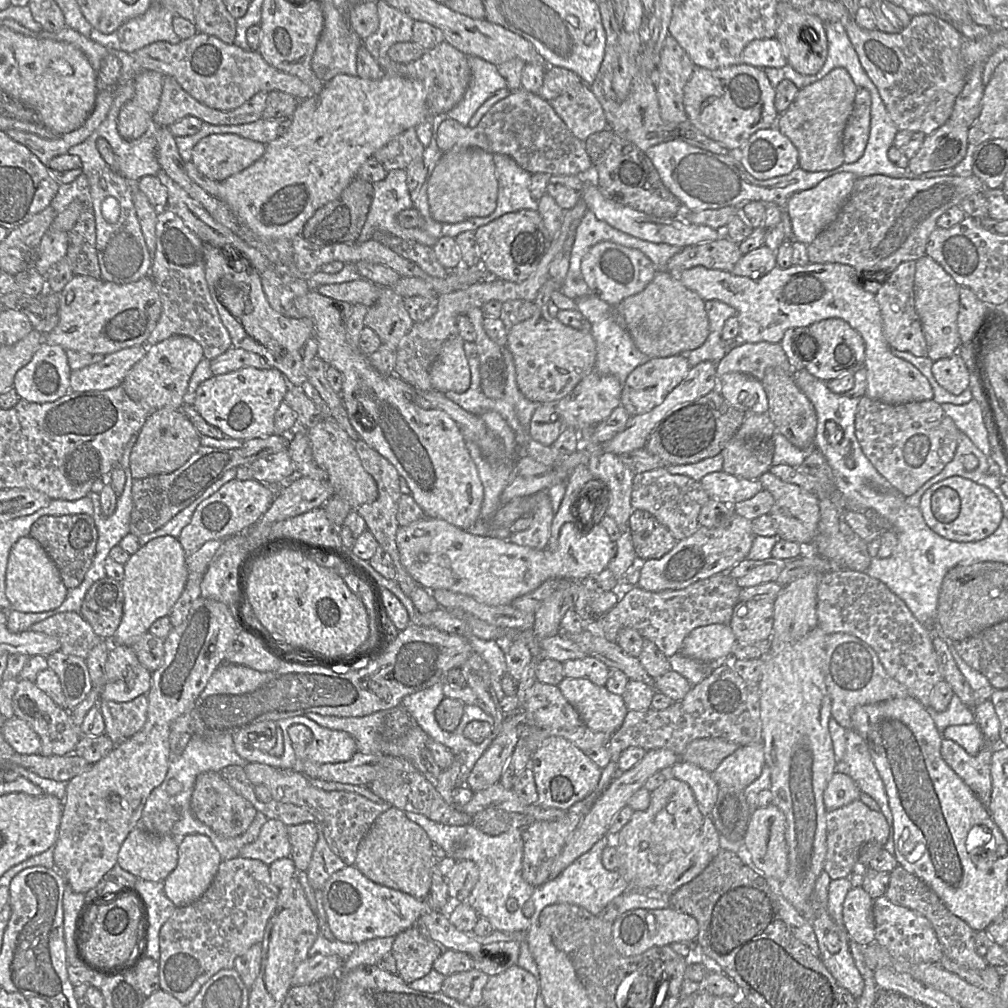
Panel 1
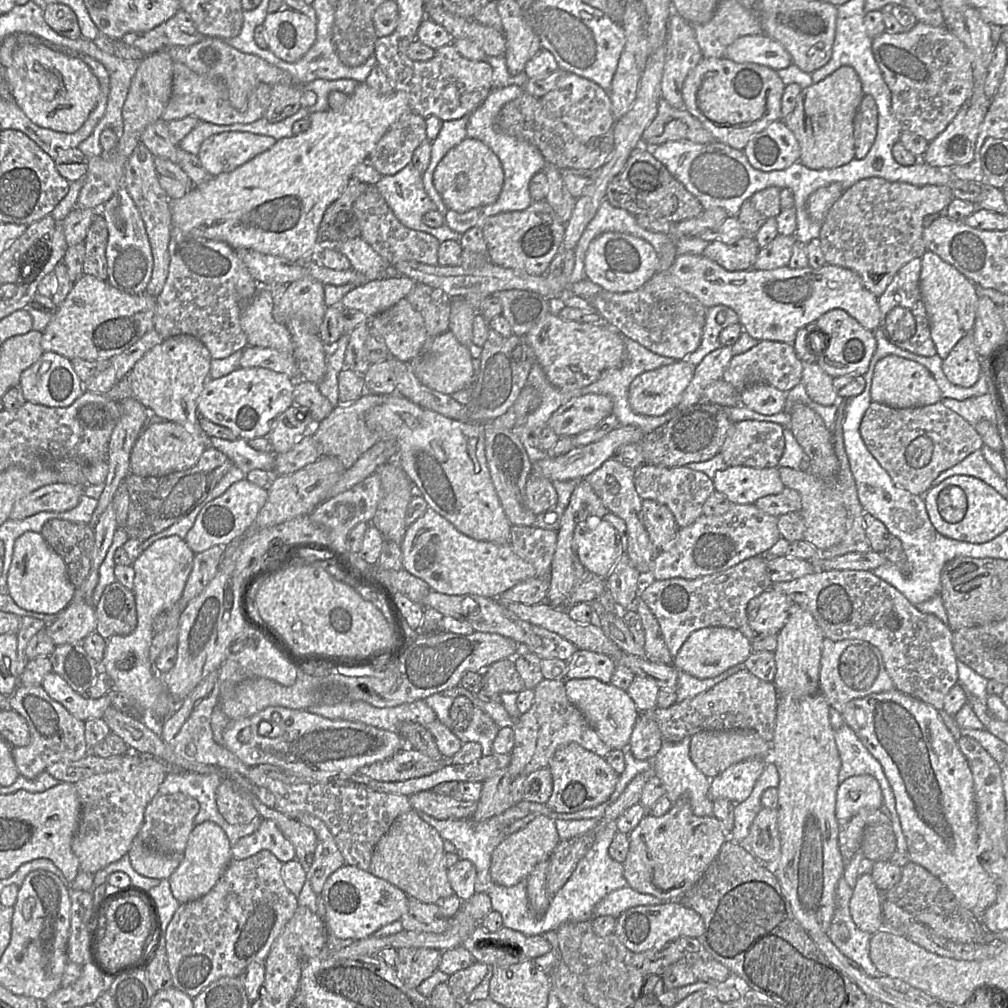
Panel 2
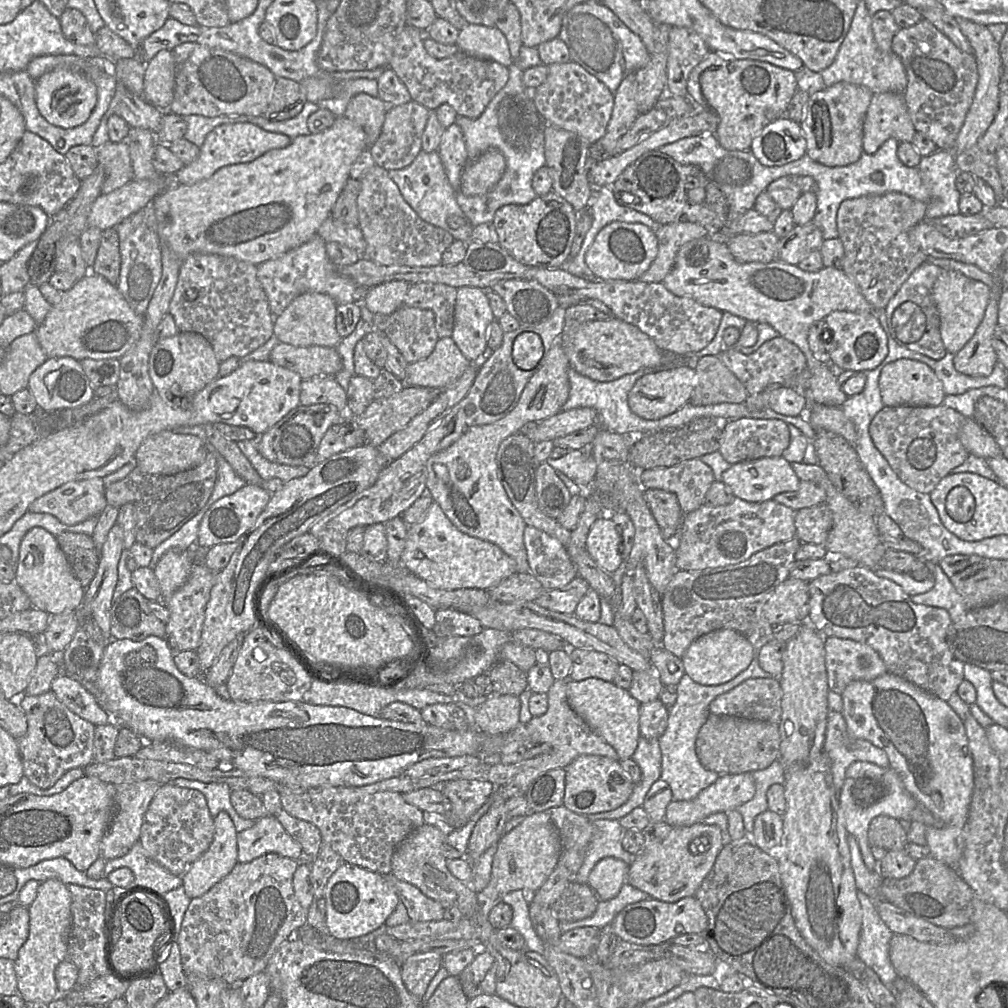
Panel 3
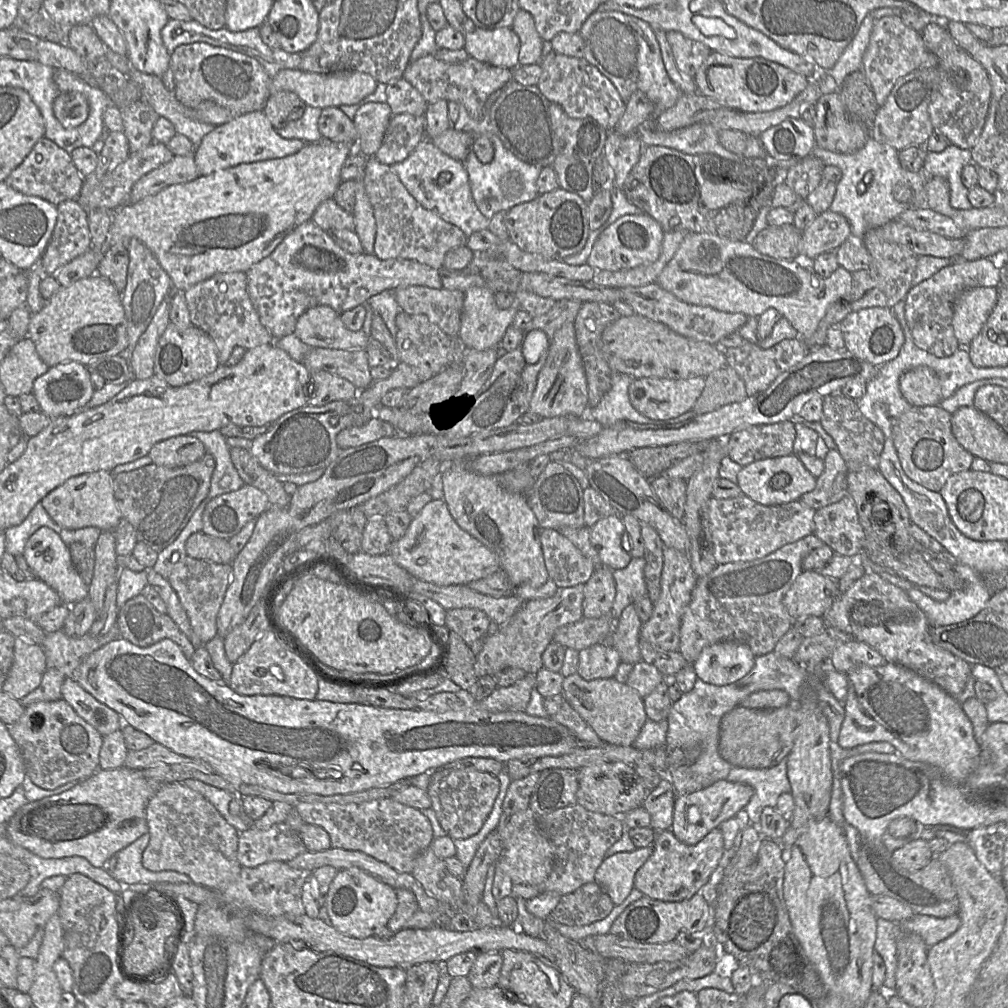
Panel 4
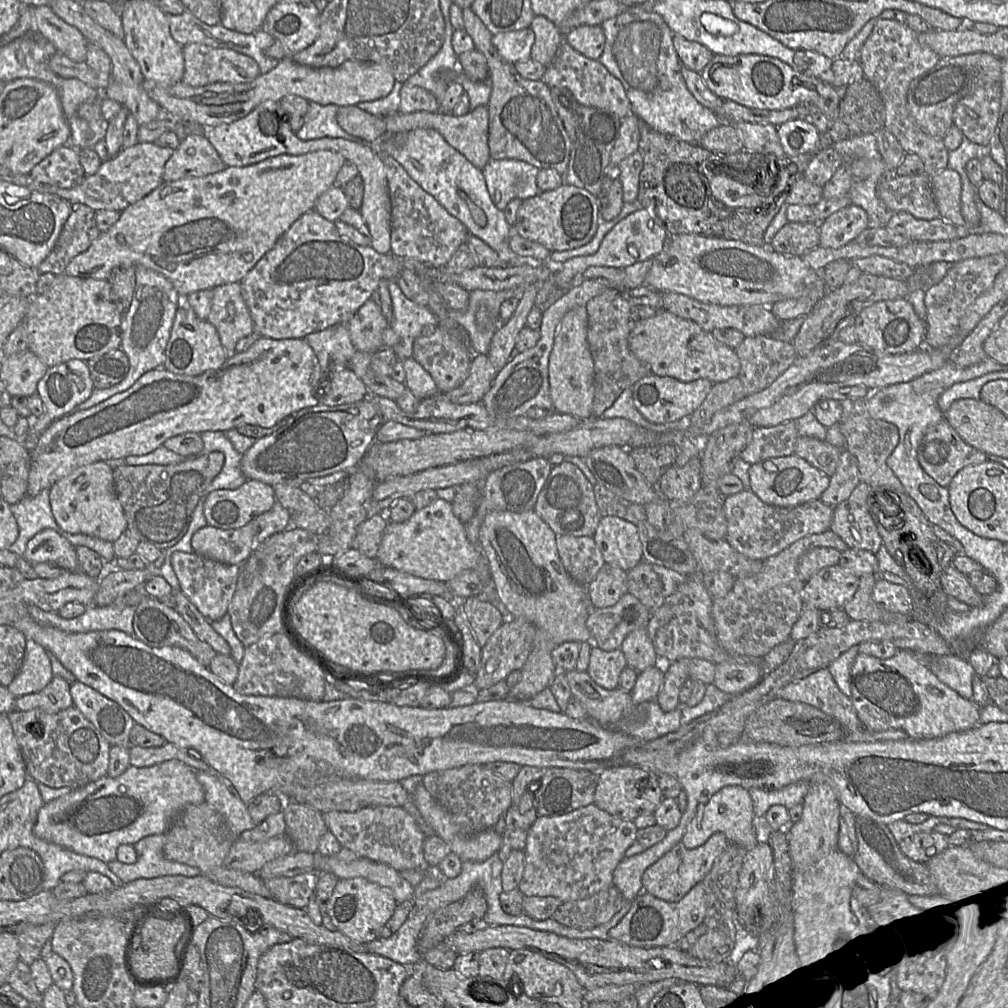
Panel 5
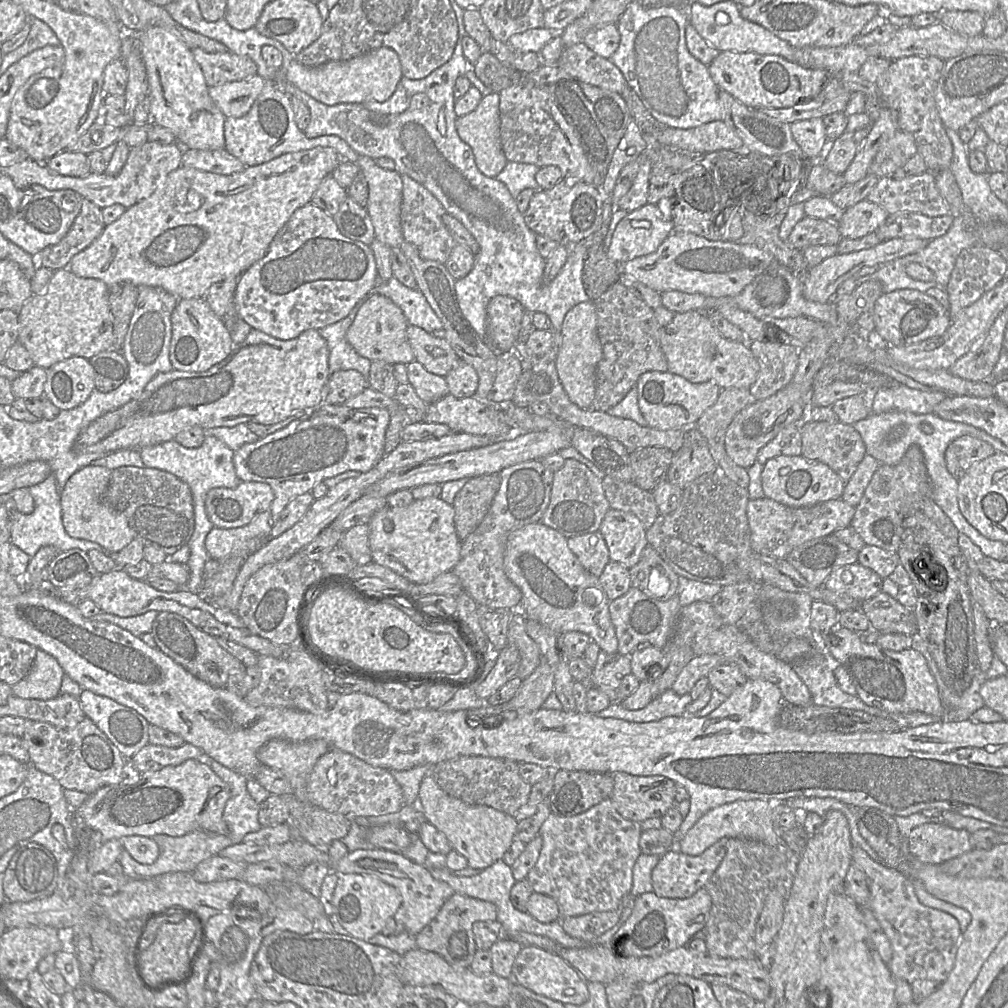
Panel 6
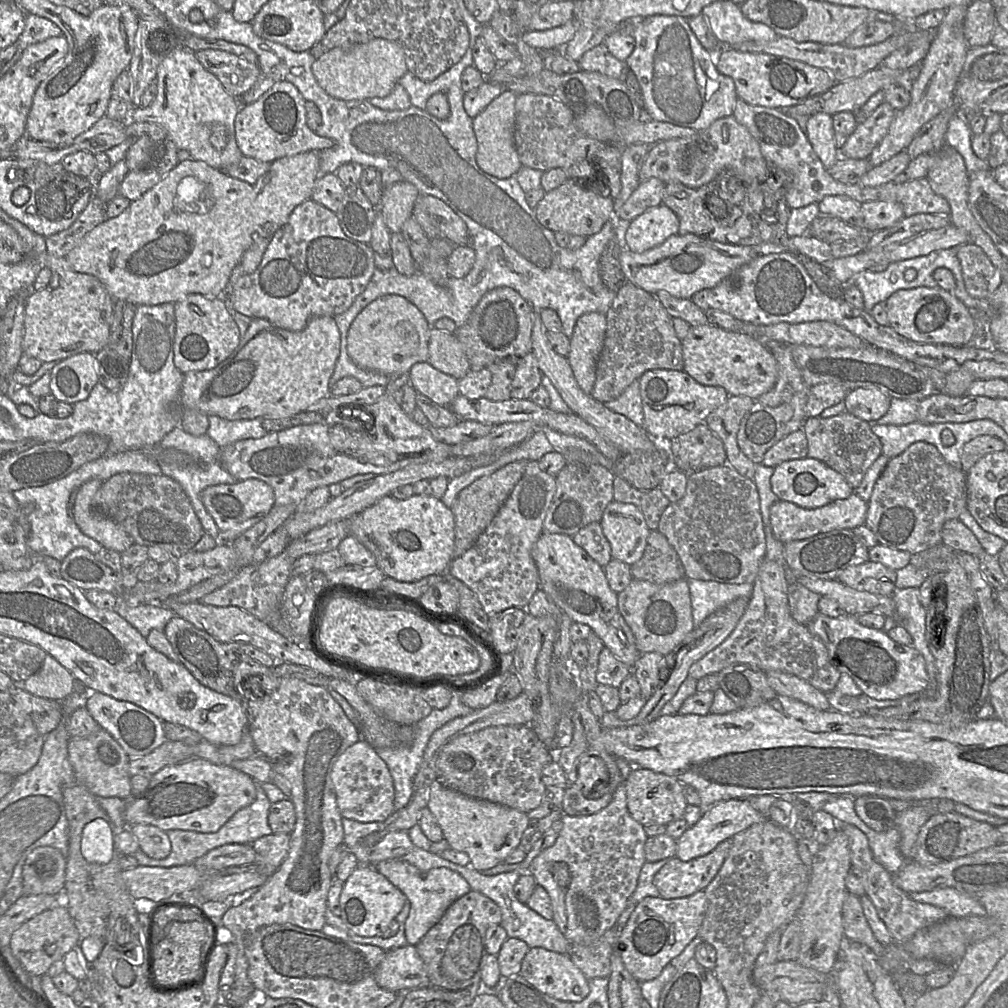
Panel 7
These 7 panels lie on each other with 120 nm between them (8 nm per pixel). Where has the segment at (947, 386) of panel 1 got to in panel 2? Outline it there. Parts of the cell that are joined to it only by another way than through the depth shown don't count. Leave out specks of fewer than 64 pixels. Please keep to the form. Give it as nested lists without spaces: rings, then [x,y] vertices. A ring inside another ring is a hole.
[[[972,329],[950,351],[942,362],[946,378],[954,385],[973,386],[980,378],[980,357],[976,351]]]

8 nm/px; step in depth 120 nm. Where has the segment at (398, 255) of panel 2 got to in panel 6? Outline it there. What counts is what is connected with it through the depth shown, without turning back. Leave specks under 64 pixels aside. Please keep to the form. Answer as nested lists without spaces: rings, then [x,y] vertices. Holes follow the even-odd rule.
[[[406,174],[401,175],[401,178],[401,228],[404,241],[414,245],[423,259],[445,264],[454,247],[458,245],[443,222],[442,217],[446,211],[439,200],[422,184]]]

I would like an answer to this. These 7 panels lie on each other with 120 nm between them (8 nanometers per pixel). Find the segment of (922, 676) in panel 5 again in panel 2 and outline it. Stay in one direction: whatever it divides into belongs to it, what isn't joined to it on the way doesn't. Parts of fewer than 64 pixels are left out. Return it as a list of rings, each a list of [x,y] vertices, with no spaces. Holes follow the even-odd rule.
[[[894,689],[851,700],[842,715],[845,724],[855,732],[884,770],[895,797],[910,862],[936,876],[964,908],[981,918],[985,910],[995,902],[998,889],[977,854],[978,821],[972,772],[957,739],[944,724],[940,712],[918,698]]]

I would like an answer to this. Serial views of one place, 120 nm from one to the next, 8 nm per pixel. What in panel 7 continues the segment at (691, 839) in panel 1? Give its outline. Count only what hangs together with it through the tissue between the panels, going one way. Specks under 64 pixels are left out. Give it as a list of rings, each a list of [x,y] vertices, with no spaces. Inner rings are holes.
[[[732,839],[719,843],[710,853],[682,861],[674,856],[654,876],[660,897],[683,898],[704,890],[718,874],[732,846]]]

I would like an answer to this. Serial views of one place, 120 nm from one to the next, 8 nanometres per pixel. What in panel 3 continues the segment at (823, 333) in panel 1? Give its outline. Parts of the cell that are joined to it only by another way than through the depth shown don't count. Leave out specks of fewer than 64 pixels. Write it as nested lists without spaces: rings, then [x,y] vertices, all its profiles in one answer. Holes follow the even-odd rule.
[[[834,311],[824,318],[828,332],[825,332],[827,362],[836,371],[866,372],[880,365],[888,353],[888,336],[883,329],[877,312],[856,313],[849,311]]]

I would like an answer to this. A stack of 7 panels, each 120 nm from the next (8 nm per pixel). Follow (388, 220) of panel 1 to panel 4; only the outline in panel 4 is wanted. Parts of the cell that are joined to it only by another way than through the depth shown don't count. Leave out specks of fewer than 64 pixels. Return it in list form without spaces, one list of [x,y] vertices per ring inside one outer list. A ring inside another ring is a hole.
[[[424,137],[405,160],[391,165],[391,169],[422,207],[457,226],[467,237],[488,228],[490,219],[480,212],[474,202],[464,163],[445,154],[431,139]]]

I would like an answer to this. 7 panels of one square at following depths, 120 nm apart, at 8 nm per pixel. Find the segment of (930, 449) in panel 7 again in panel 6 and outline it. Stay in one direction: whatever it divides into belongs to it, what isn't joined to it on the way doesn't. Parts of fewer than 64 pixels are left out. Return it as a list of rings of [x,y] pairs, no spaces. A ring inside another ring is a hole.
[[[911,445],[896,465],[880,465],[874,473],[864,494],[855,507],[850,523],[867,546],[876,546],[896,553],[901,544],[902,522],[914,515],[920,500],[933,500],[933,489],[927,473],[923,452],[918,445]]]

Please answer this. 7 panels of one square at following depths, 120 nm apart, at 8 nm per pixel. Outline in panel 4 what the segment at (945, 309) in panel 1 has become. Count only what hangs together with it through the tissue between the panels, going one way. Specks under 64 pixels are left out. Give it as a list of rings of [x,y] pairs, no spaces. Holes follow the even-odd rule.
[[[977,287],[963,291],[954,301],[952,326],[960,347],[967,347],[980,332],[995,306],[996,287]]]

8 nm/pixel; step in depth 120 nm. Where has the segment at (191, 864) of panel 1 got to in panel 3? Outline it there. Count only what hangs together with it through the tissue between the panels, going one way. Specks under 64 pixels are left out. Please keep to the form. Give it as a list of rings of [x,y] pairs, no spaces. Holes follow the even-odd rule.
[[[222,811],[213,820],[214,836],[211,845],[182,876],[182,887],[191,899],[205,894],[238,863],[238,833],[232,819]]]

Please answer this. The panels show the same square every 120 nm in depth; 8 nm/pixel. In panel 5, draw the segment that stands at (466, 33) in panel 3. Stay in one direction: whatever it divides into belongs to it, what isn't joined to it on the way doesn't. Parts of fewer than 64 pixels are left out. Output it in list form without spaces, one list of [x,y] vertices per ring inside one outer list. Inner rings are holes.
[[[530,27],[494,34],[492,43],[498,54],[509,63],[530,59],[535,34]]]

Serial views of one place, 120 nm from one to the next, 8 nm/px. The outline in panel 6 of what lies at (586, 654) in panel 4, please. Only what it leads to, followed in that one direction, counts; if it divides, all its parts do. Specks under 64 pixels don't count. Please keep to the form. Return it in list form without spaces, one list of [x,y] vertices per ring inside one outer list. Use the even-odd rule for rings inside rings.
[[[601,650],[592,669],[591,686],[616,691],[622,679],[631,673],[630,655],[610,654]]]

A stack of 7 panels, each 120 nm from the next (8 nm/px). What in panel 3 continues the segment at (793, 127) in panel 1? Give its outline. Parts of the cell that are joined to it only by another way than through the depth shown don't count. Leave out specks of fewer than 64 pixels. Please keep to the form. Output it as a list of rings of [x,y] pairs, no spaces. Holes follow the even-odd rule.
[[[847,82],[826,86],[809,96],[806,114],[800,122],[806,140],[806,155],[829,167],[855,163],[863,153],[863,123],[873,93]]]

